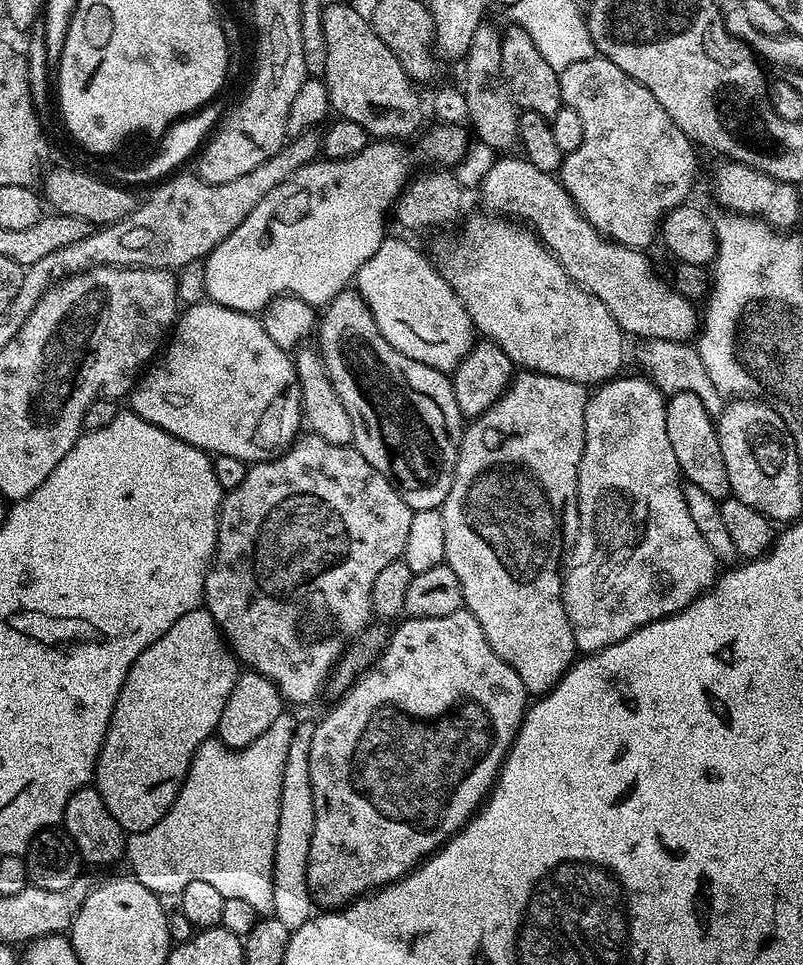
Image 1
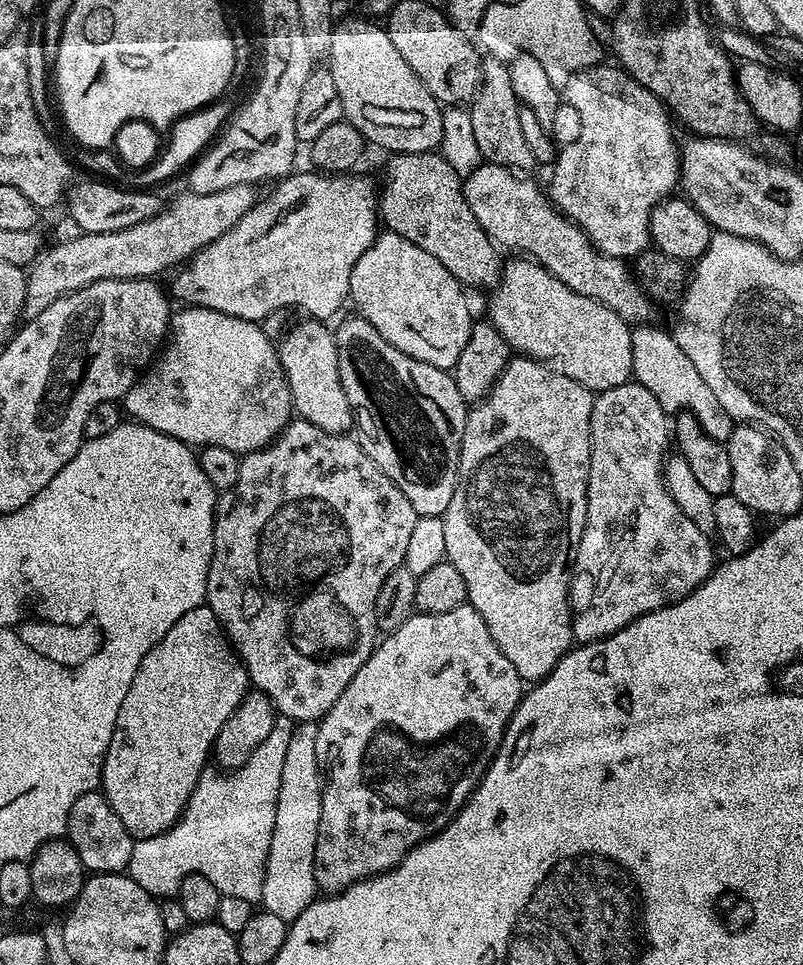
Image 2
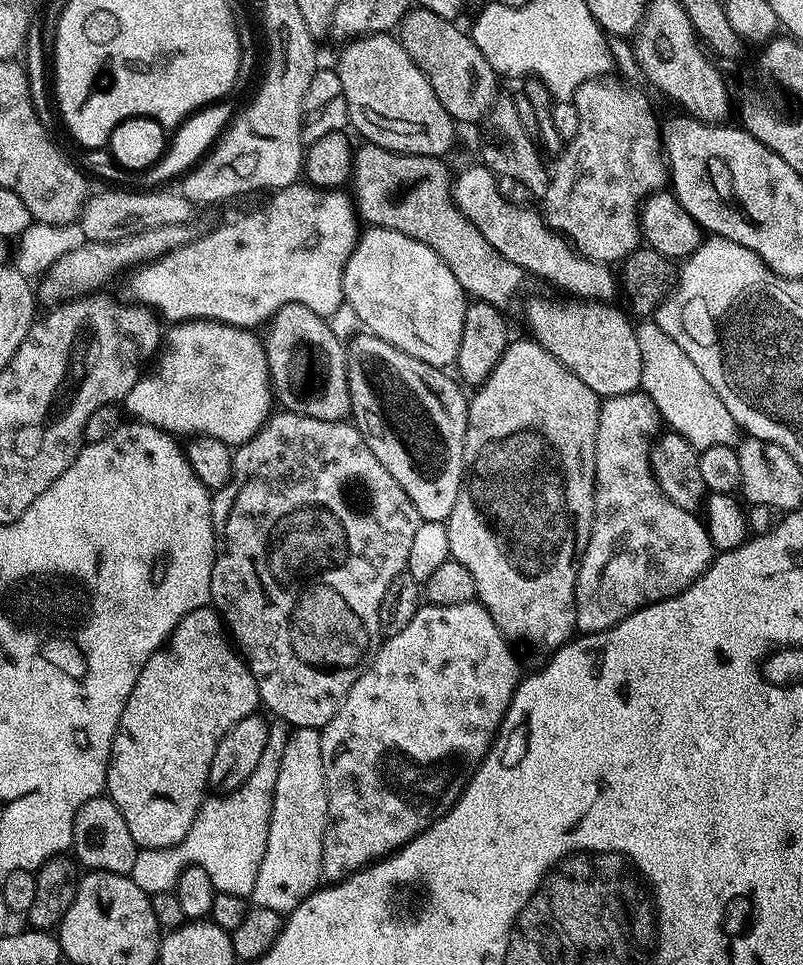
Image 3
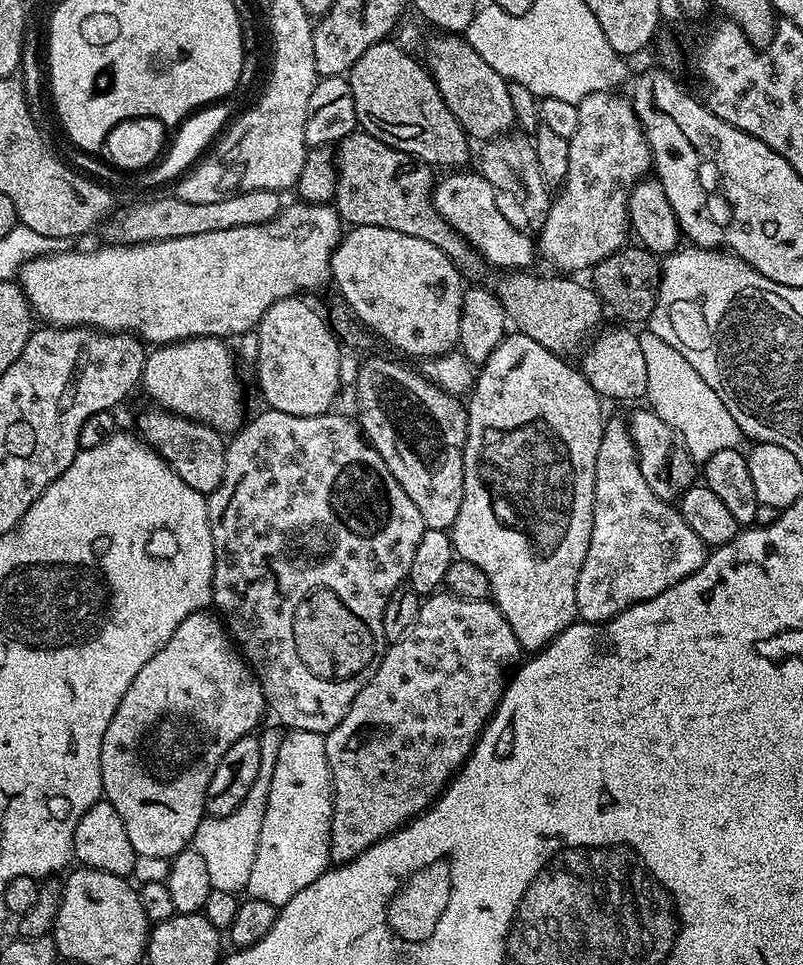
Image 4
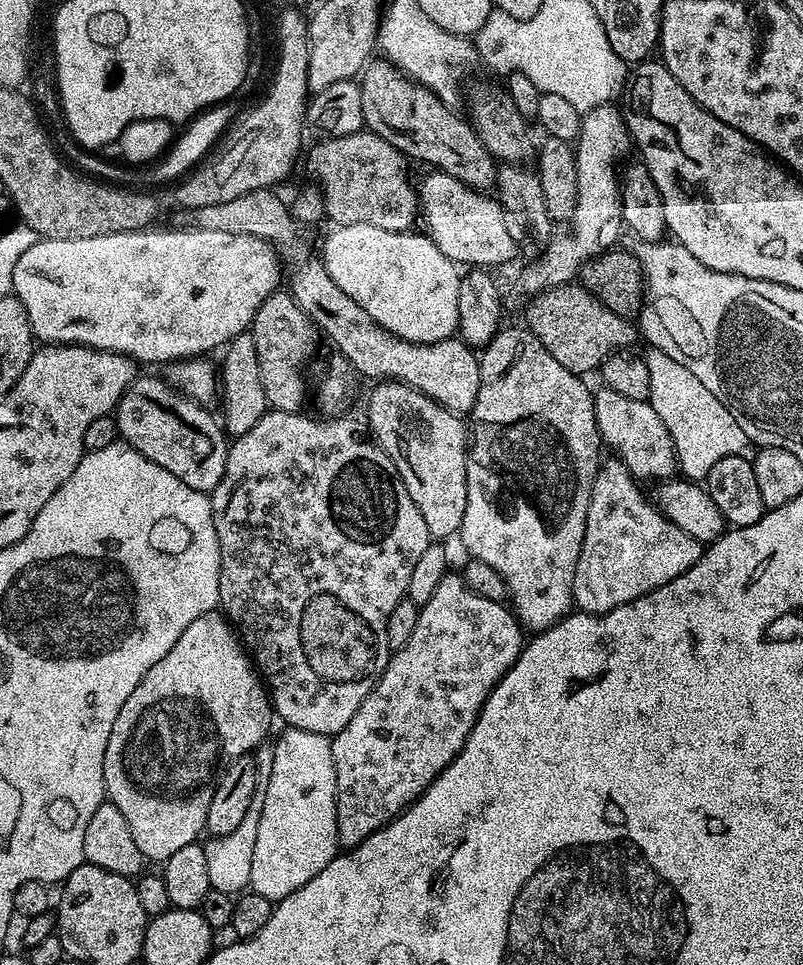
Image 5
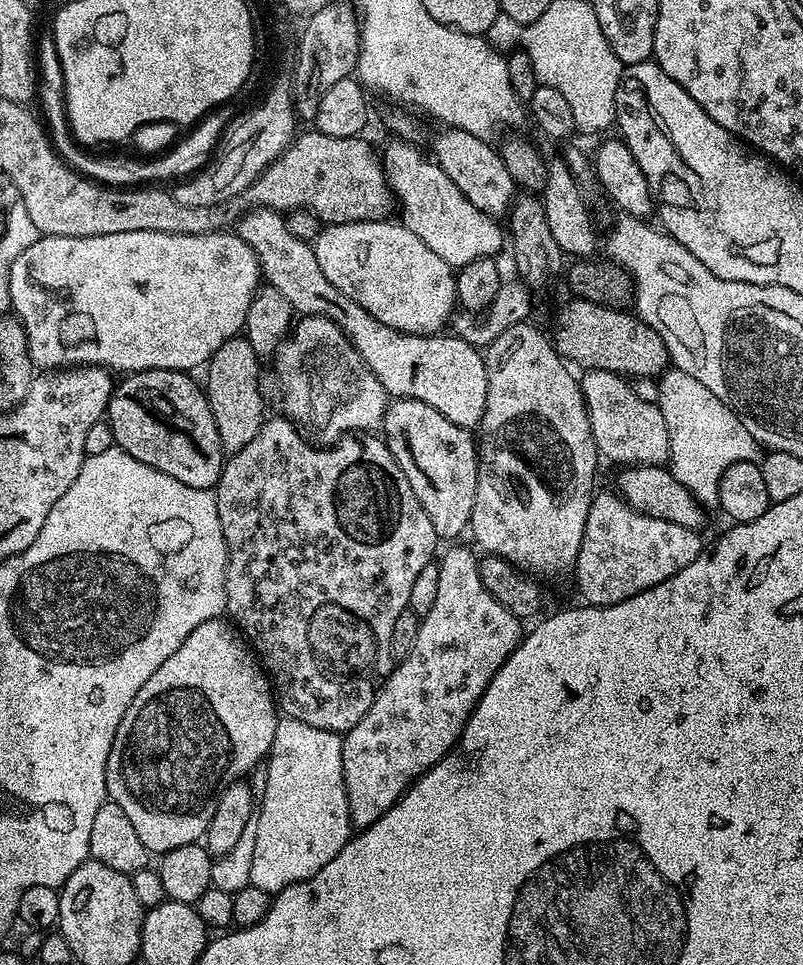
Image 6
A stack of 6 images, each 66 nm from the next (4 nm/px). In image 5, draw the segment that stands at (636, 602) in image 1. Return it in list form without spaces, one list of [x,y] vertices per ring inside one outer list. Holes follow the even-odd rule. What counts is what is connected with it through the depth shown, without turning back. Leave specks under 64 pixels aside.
[[[617,458],[605,459],[596,472],[590,506],[586,510],[586,534],[582,538],[578,566],[574,570],[572,598],[579,611],[599,614],[614,610],[618,606],[626,606],[626,602],[634,602],[634,598],[642,598],[650,594],[650,590],[666,586],[666,582],[678,578],[678,574],[690,570],[690,566],[698,562],[702,551],[701,544],[690,538],[686,530],[678,530],[674,522],[663,516],[655,503],[649,497],[648,500],[644,497],[639,486],[641,487],[637,477]]]

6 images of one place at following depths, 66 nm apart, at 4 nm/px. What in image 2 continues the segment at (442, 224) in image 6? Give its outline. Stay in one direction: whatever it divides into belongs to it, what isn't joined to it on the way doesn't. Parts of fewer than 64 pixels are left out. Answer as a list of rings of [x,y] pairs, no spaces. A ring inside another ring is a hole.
[[[481,162],[470,175],[463,177],[464,197],[470,210],[474,210],[474,218],[478,218],[478,226],[501,249],[509,248],[512,254],[536,261],[550,270],[554,278],[566,282],[570,290],[602,302],[629,325],[649,323],[653,319],[654,301],[640,288],[633,269],[629,265],[627,268],[621,257],[599,252],[586,233],[557,210],[545,189],[543,192],[534,181],[520,176],[523,175],[511,168]]]

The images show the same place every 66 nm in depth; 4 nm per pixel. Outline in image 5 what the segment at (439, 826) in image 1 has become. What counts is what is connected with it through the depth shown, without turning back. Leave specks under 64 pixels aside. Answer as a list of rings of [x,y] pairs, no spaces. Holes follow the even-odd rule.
[[[449,574],[438,582],[430,602],[420,605],[418,626],[414,626],[410,642],[389,655],[386,670],[362,706],[358,706],[358,714],[346,722],[338,735],[331,737],[341,849],[357,848],[367,836],[377,832],[383,824],[389,824],[450,766],[452,759],[464,749],[466,738],[494,686],[520,657],[526,643],[523,634],[511,607],[472,592],[463,575]]]

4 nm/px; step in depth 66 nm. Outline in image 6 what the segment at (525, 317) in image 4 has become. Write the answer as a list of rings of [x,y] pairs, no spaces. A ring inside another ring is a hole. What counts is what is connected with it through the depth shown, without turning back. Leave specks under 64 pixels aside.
[[[585,300],[569,301],[561,306],[556,329],[550,332],[557,354],[569,365],[580,370],[597,368],[617,372],[625,378],[656,378],[669,367],[670,357],[662,338],[639,315]]]

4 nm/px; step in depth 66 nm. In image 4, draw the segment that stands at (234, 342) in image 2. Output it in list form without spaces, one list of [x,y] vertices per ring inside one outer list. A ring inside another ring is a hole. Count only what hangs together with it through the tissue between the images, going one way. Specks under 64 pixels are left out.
[[[199,336],[153,347],[144,361],[142,392],[144,388],[153,405],[176,416],[197,420],[221,434],[239,432],[246,420],[244,392],[236,377],[237,361],[224,344],[219,336]]]

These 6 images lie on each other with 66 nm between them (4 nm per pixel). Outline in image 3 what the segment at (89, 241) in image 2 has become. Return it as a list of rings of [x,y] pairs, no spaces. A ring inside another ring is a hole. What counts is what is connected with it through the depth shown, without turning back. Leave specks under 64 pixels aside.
[[[186,224],[178,226],[160,226],[151,228],[146,232],[140,232],[136,236],[127,236],[122,240],[115,240],[109,244],[83,244],[78,250],[70,250],[70,254],[62,254],[58,262],[54,262],[52,268],[43,273],[38,284],[38,300],[41,305],[52,306],[57,302],[67,301],[69,298],[79,297],[89,290],[96,290],[99,284],[116,276],[119,272],[127,273],[137,266],[156,260],[159,256],[165,256],[167,252],[173,252],[176,248],[186,246],[194,238],[193,229]]]

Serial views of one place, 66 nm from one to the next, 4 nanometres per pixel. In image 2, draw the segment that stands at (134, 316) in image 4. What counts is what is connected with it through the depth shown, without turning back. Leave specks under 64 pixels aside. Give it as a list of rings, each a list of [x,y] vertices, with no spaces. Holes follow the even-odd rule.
[[[307,170],[308,172],[293,171],[291,174],[283,177],[275,185],[276,188],[268,197],[261,199],[246,213],[238,222],[238,226],[234,226],[230,230],[226,230],[226,234],[222,234],[222,238],[218,238],[214,242],[210,242],[210,246],[206,246],[202,251],[196,253],[191,260],[187,261],[175,273],[176,281],[173,282],[170,292],[173,297],[176,296],[185,305],[193,308],[209,308],[210,310],[218,310],[222,314],[230,314],[234,318],[242,318],[243,320],[255,320],[263,322],[273,313],[279,313],[284,308],[300,307],[301,313],[307,314],[309,317],[331,321],[331,316],[343,306],[344,300],[349,299],[348,287],[350,286],[350,274],[354,270],[354,266],[358,262],[358,258],[362,258],[362,254],[366,251],[377,238],[378,235],[378,188],[374,183],[371,184],[364,176],[356,176],[357,174],[325,174],[319,170]]]

